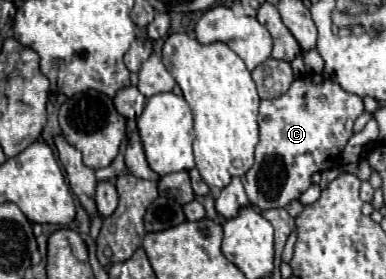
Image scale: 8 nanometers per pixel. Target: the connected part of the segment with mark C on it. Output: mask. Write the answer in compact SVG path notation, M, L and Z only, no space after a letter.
M317 73L293 81L293 85L285 95L271 101L261 101L261 113L259 113L261 141L255 149L255 165L249 169L249 173L243 175L243 185L249 201L257 205L261 211L265 211L275 207L285 207L291 201L299 199L301 193L311 187L313 173L321 173L335 165L343 145L353 135L353 123L361 113L363 113L361 97L343 91L335 81L323 79L323 75Z

